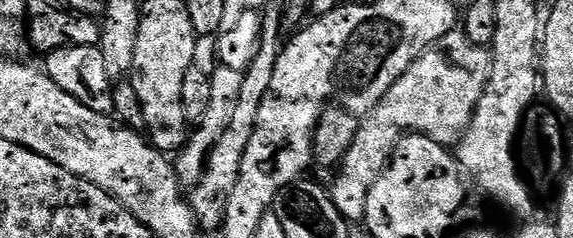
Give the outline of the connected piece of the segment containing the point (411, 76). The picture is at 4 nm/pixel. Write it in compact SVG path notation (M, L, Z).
M454 30L443 39L436 40L431 48L428 48L413 65L387 90L387 94L379 102L374 112L369 113L360 121L355 142L351 142L351 150L342 158L337 177L331 183L331 191L335 206L339 206L339 214L350 222L364 221L367 210L367 194L371 194L371 186L385 172L385 167L393 159L393 150L397 141L403 134L419 132L432 136L435 142L446 146L453 146L460 141L461 136L469 128L471 118L477 109L477 103L481 95L485 93L485 86L489 79L489 70L493 67L493 58L488 47L480 44L472 44L465 36L464 31Z

